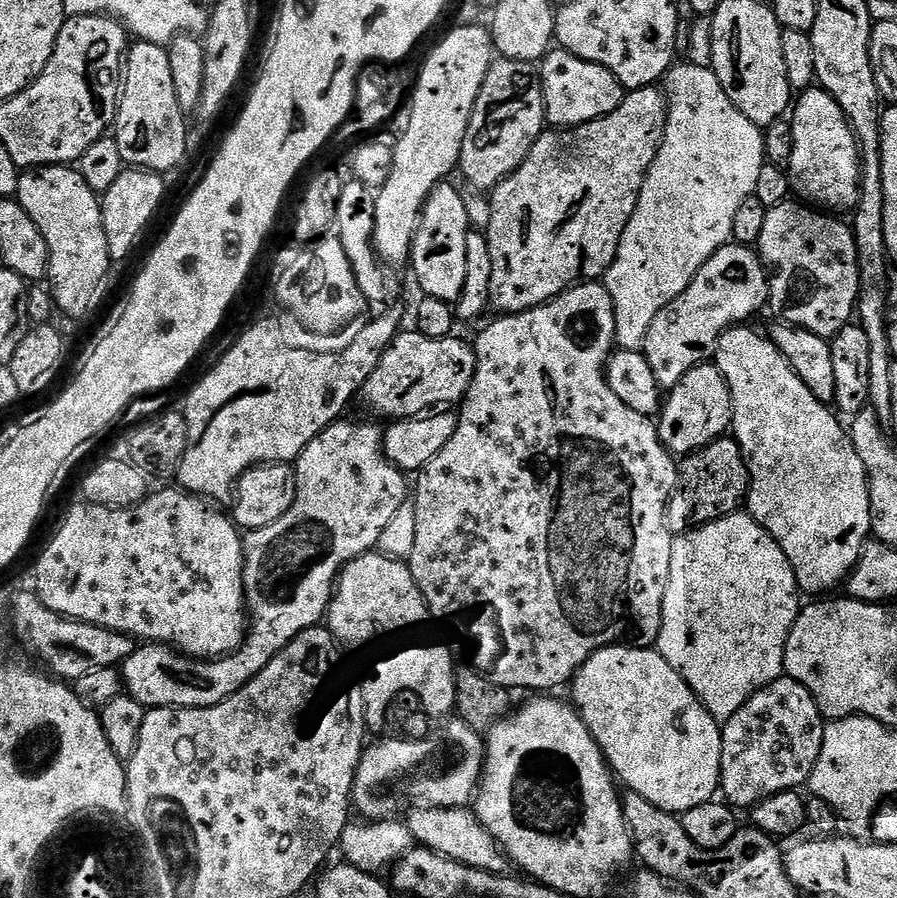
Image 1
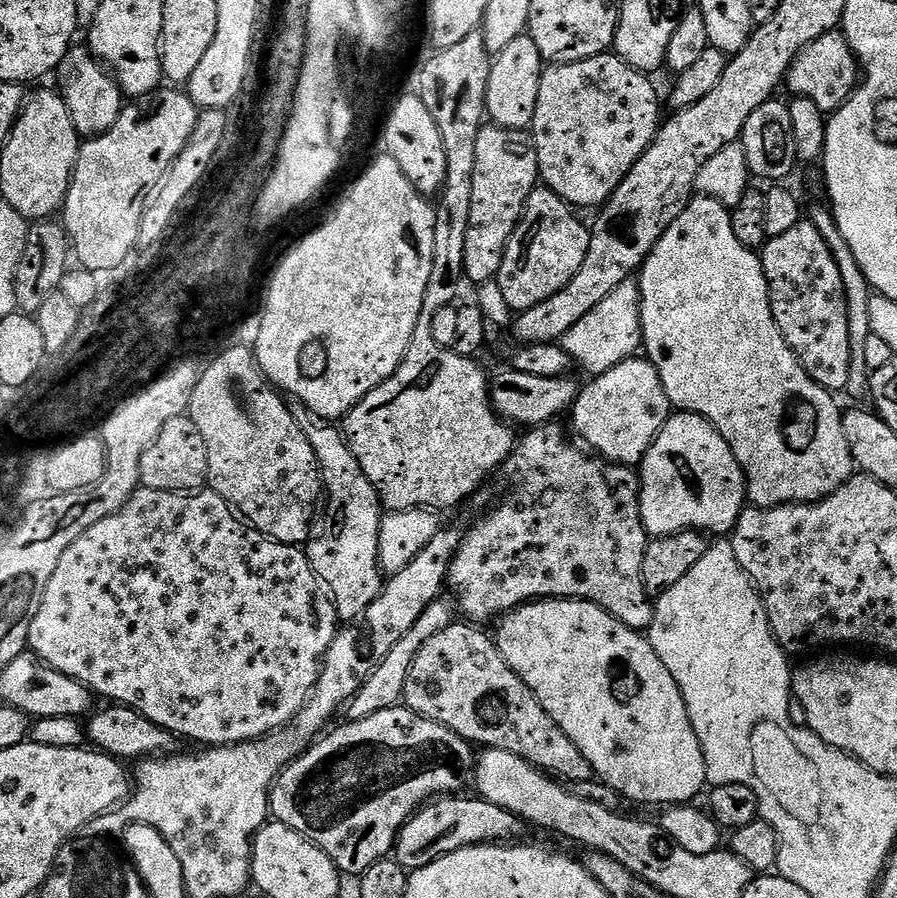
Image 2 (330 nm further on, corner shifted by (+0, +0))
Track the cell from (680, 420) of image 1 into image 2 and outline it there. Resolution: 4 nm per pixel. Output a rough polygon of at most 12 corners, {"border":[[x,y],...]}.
{"border":[[673,411],[638,465],[649,537],[731,533],[742,466]]}

